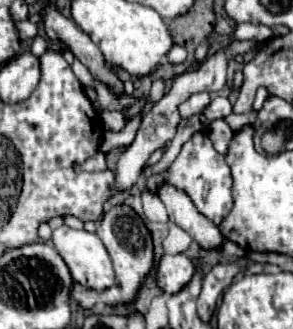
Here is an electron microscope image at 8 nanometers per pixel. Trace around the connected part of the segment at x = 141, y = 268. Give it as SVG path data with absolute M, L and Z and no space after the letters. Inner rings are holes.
M120 204L120 206L112 206L108 212L104 212L96 234L100 236L100 240L104 242L104 246L112 258L112 266L116 272L116 284L104 292L94 292L94 290L86 290L74 282L70 298L74 302L78 302L82 308L92 308L98 302L104 302L104 304L132 302L144 276L152 268L152 238L150 238L148 228L144 226L142 218L128 204Z

